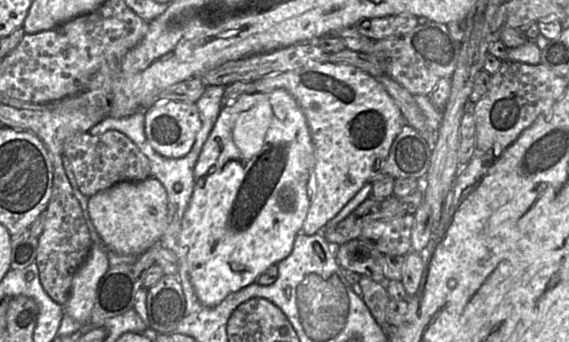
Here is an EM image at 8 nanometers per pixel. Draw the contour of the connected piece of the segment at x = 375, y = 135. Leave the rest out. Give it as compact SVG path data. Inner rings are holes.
M321 62L315 65L262 77L253 82L257 92L284 89L294 97L302 109L310 130L315 151L314 187L302 232L318 233L360 191L367 182L374 182L375 161L385 161L390 147L406 124L405 119L377 78L347 64Z

